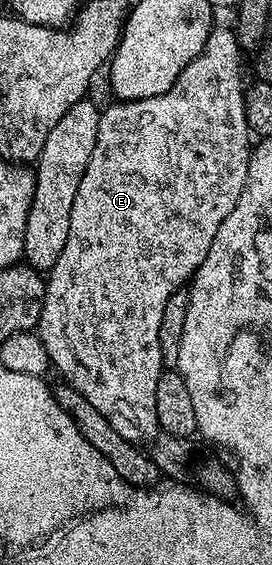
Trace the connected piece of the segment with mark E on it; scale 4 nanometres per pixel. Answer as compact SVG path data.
M219 40L219 44L215 44L219 52L215 52L211 60L199 60L199 76L191 76L191 72L187 72L187 80L177 77L175 84L165 94L144 100L115 102L112 108L102 109L97 142L85 166L81 186L77 186L77 198L73 198L73 214L69 214L69 238L65 238L65 250L61 250L57 262L53 262L51 271L45 276L43 309L39 315L37 335L45 346L48 361L67 378L66 383L70 387L78 390L86 400L93 402L93 406L97 406L97 410L101 410L101 414L105 414L117 434L132 442L139 442L142 436L150 437L157 428L157 378L165 371L158 345L158 330L165 304L173 293L194 277L201 262L205 262L205 254L209 254L209 246L213 246L213 238L217 238L221 222L231 213L233 206L237 206L243 188L247 185L253 133L247 125L243 105L245 84L243 80L238 84L235 84L235 80L223 80L223 72L227 72L227 68L235 68L235 64L223 56L223 44L227 44L227 40Z

